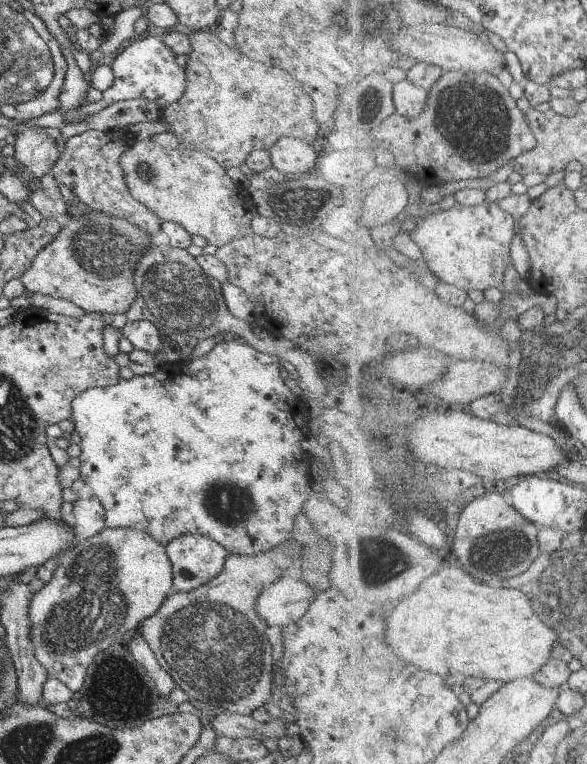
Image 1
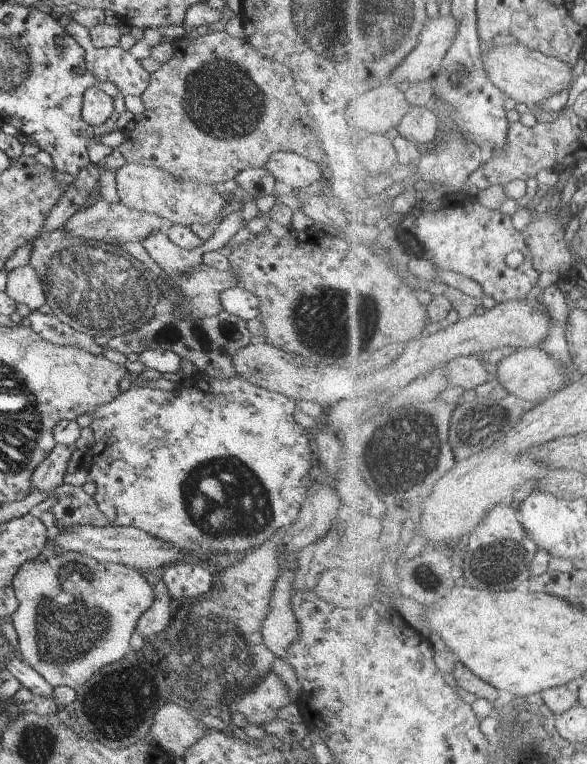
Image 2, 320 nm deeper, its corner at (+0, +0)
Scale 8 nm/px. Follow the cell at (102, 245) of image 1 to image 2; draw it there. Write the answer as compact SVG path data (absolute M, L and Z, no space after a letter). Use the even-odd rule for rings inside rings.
M29 265L6 274L5 294L15 303L25 304L31 311L45 303L42 288L40 276Z

